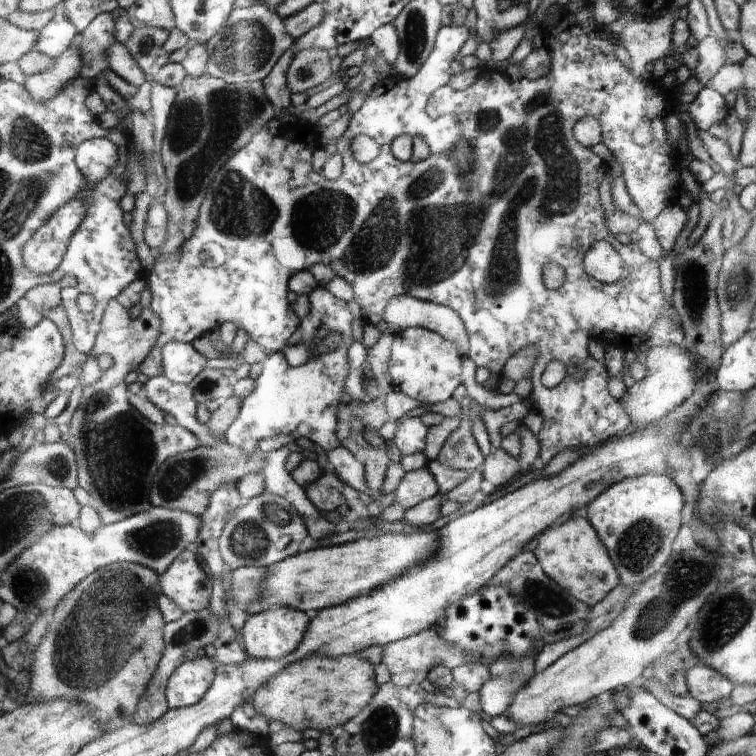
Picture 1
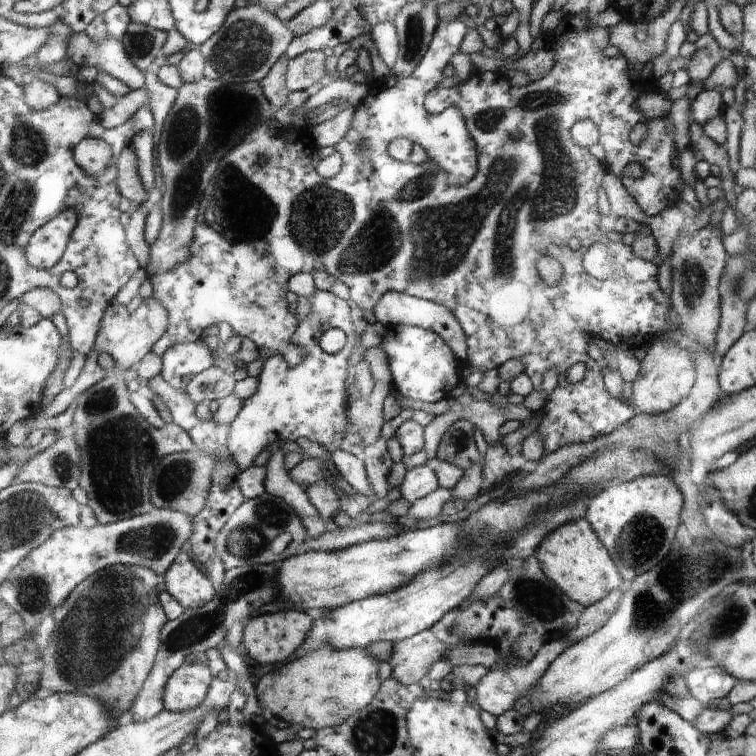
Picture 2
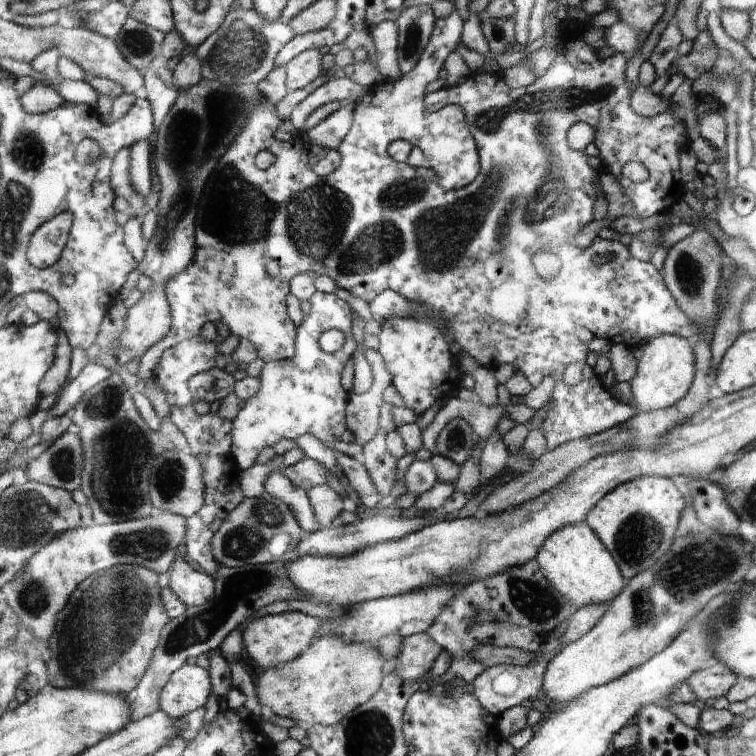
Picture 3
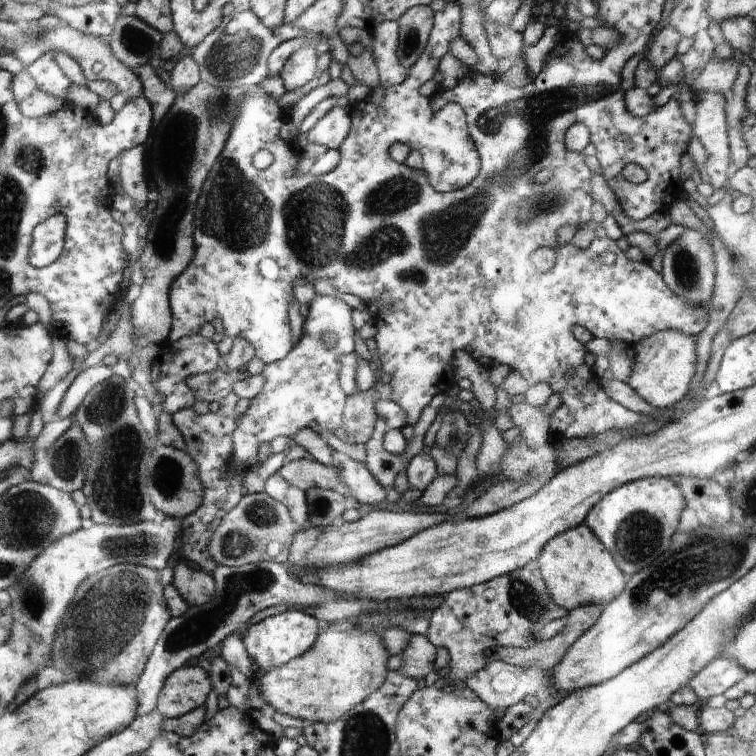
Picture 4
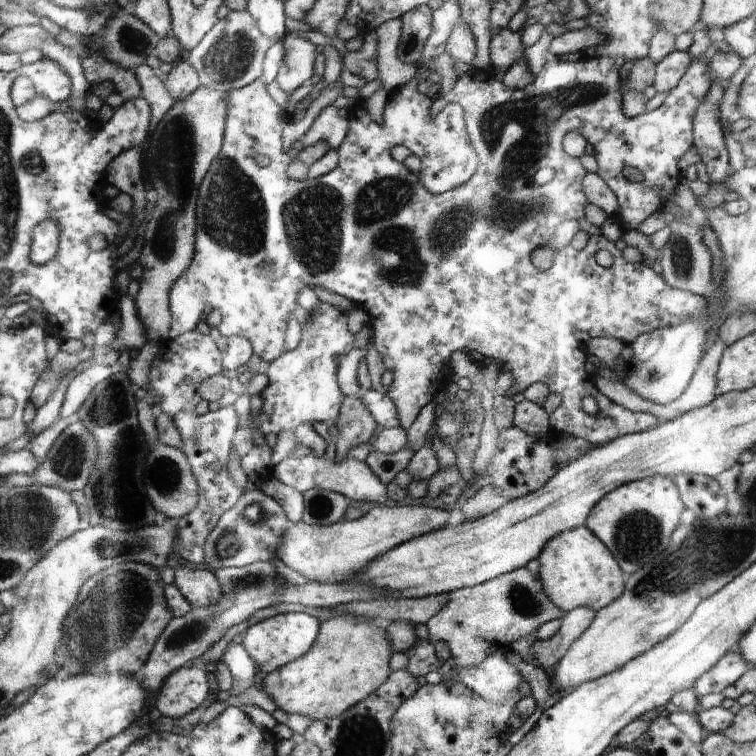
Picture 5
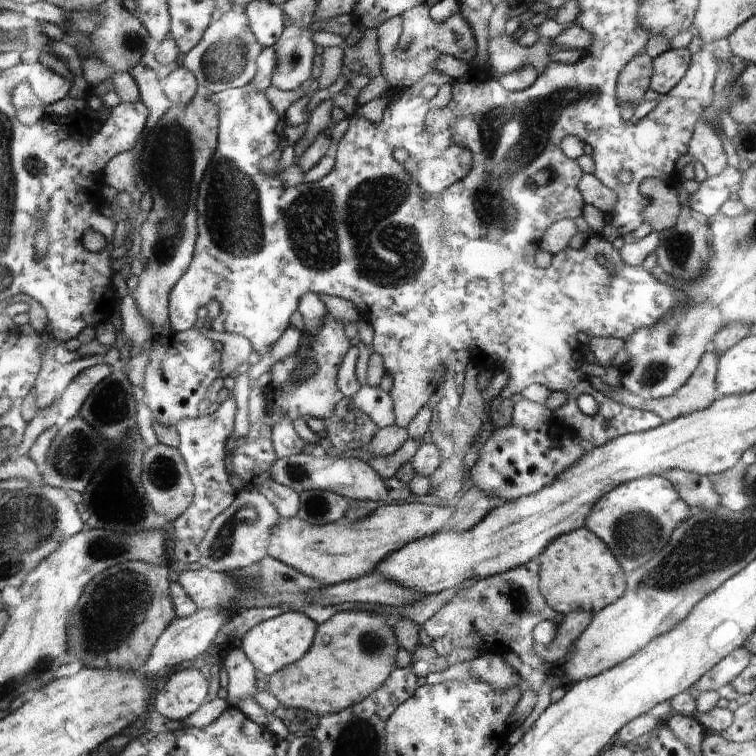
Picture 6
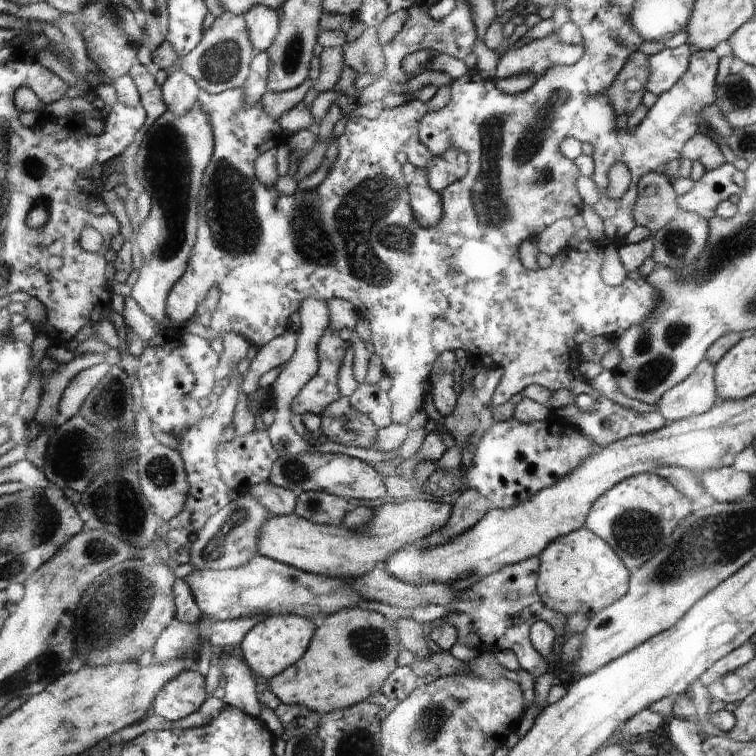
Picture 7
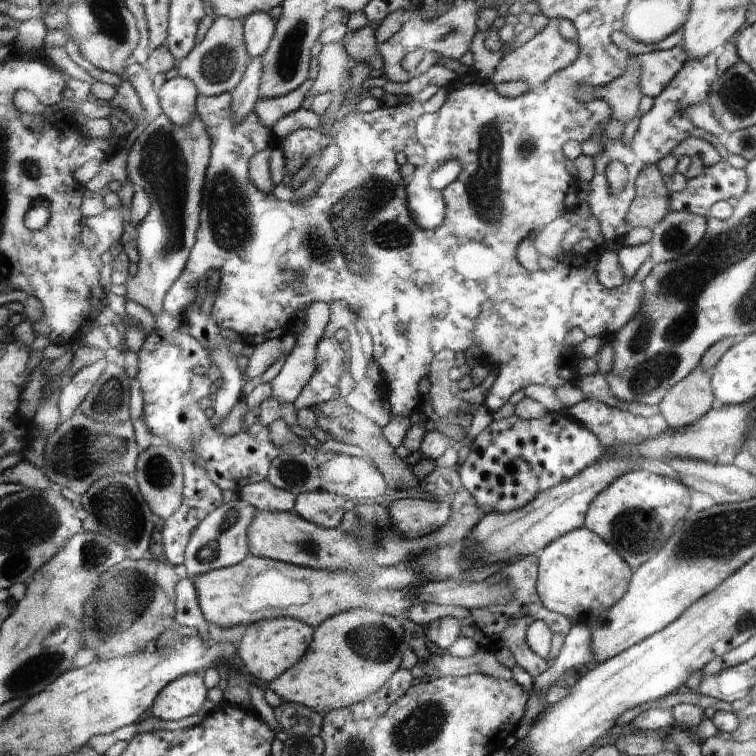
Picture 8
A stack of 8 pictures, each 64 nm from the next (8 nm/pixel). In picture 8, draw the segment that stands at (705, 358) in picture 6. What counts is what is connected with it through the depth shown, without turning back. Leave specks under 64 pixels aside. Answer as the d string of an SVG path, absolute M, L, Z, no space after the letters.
M700 364L662 397L659 412L670 429L692 425L712 409L715 396L711 375Z

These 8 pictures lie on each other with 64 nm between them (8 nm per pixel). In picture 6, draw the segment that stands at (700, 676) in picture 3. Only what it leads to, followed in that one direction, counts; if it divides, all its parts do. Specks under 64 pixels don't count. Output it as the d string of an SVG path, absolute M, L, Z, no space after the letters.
M742 646L733 650L724 660L720 661L712 670L709 670L693 686L693 692L704 692L704 690L717 690L721 686L732 682L746 667L752 658L748 649Z

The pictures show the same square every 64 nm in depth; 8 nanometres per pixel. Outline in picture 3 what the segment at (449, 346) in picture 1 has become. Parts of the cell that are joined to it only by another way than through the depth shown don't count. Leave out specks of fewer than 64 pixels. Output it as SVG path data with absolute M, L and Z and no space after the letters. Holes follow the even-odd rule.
M454 9L451 15L446 18L438 18L435 22L434 32L430 42L425 46L424 52L418 59L418 64L406 74L404 78L398 78L396 82L380 82L376 86L372 86L360 100L356 100L356 108L353 110L353 121L346 135L346 138L340 143L338 148L341 154L341 163L338 165L334 172L328 176L320 176L313 168L310 168L311 148L310 144L304 140L305 132L292 129L292 134L277 135L278 123L282 122L282 118L276 114L274 104L268 100L263 101L260 107L253 110L251 115L247 118L245 124L241 127L237 138L232 142L225 154L218 159L212 174L210 174L207 184L204 185L200 202L198 203L198 258L194 258L194 262L190 262L190 266L182 269L180 273L174 275L170 281L166 281L165 293L169 301L169 307L172 311L172 328L169 330L170 334L166 338L162 338L162 342L158 342L158 346L154 346L154 350L150 350L150 354L144 354L140 358L140 366L138 366L138 376L140 378L152 378L158 370L158 360L162 356L162 352L166 348L176 346L180 340L186 338L196 338L199 336L199 331L206 322L222 322L226 324L232 335L236 335L240 339L248 339L256 347L257 356L260 360L264 360L264 365L261 373L259 374L261 387L259 391L247 401L242 403L240 412L233 420L233 427L230 433L231 436L231 454L235 460L235 464L242 470L249 469L252 465L257 464L257 456L265 446L274 446L276 442L282 438L290 438L296 440L302 436L314 436L319 438L328 448L334 449L334 444L338 442L340 436L344 434L347 429L345 419L345 406L347 405L350 393L342 386L341 378L343 375L343 368L346 362L350 360L356 350L356 342L352 338L352 312L350 306L346 301L340 299L337 295L332 293L325 293L322 291L315 291L309 298L310 314L303 318L303 321L298 327L298 336L296 336L296 328L294 326L282 326L282 308L284 308L284 298L288 296L288 286L280 286L280 284L288 284L292 282L296 274L311 274L311 276L327 274L336 284L348 290L350 294L363 298L366 302L374 300L382 290L392 289L409 298L410 300L428 305L435 311L438 311L443 319L447 322L446 327L438 327L434 323L427 323L416 319L390 319L387 320L386 326L382 326L380 332L378 350L384 357L388 372L392 375L391 388L398 391L398 394L404 399L407 407L414 409L418 414L422 414L421 408L430 408L437 401L443 400L445 397L450 397L455 393L460 376L457 374L458 364L456 356L450 350L449 342L445 336L445 330L448 327L453 328L455 334L455 341L462 347L464 353L468 353L477 365L481 367L488 366L495 368L502 363L513 364L518 371L522 371L528 382L536 388L540 381L544 380L545 376L551 376L555 380L555 387L553 388L553 398L551 399L551 408L548 413L548 418L540 428L544 433L548 450L554 450L557 446L564 444L568 441L582 440L586 437L592 437L595 434L604 432L605 430L612 429L615 426L622 425L629 421L636 409L631 407L628 403L622 402L616 396L615 388L606 389L603 385L601 377L598 375L598 370L594 369L592 360L590 358L590 338L589 336L600 337L606 339L611 343L624 343L629 347L638 350L642 344L649 338L657 337L661 334L678 335L687 339L695 340L700 333L700 328L695 325L677 305L673 295L670 294L666 288L660 271L655 267L652 262L638 261L632 258L629 253L629 247L625 247L618 240L609 241L607 239L597 238L594 243L587 249L572 246L567 243L567 240L572 236L578 234L586 234L586 230L590 230L590 226L598 220L598 200L603 198L602 185L600 185L599 175L600 169L594 169L589 165L589 156L584 154L584 151L574 149L568 142L568 132L570 128L578 121L587 122L595 130L595 145L599 148L599 157L603 162L603 171L611 172L622 185L624 194L630 199L633 204L633 216L639 219L648 218L654 215L660 215L664 212L670 211L672 205L683 198L685 188L687 185L681 178L680 165L678 162L680 153L684 148L688 147L688 134L687 128L673 116L673 102L670 101L669 110L655 117L647 117L638 114L632 110L632 94L635 90L630 89L630 78L626 78L626 74L630 74L630 60L626 53L616 53L608 58L602 58L602 54L598 54L598 49L586 42L586 38L579 35L572 37L565 36L565 46L563 47L560 57L556 62L552 63L544 72L542 76L536 77L532 84L527 87L520 87L517 89L510 89L506 85L500 75L496 76L490 73L477 71L471 72L469 77L464 80L464 83L457 85L447 86L436 92L424 94L426 86L433 80L438 79L438 74L442 70L445 61L450 53L458 50L461 44L461 38L464 30L465 20L461 14ZM395 140L407 140L413 147L418 146L427 158L429 167L412 168L408 163L399 163L394 160L387 153L387 146ZM266 150L276 156L273 164L266 169L258 169L254 165L254 158L258 152ZM628 162L640 162L646 170L648 170L648 178L639 183L633 183L622 175L622 168ZM426 169L434 169L438 174L438 178L426 178ZM538 251L550 251L556 256L559 256L561 270L554 279L546 280L542 278L532 266L532 256ZM268 262L276 262L278 264L278 274L270 277L270 272L266 270ZM330 328L337 328L344 333L345 343L344 346L334 354L324 352L320 348L319 338L325 330ZM574 362L587 362L583 368L583 378L574 385L564 383L562 374L564 370L574 364Z

